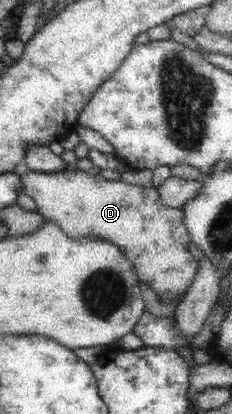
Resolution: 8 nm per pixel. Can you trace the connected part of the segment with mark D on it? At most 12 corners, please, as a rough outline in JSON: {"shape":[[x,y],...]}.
{"shape":[[21,167],[21,192],[70,238],[122,249],[159,301],[198,258],[154,186]]}

